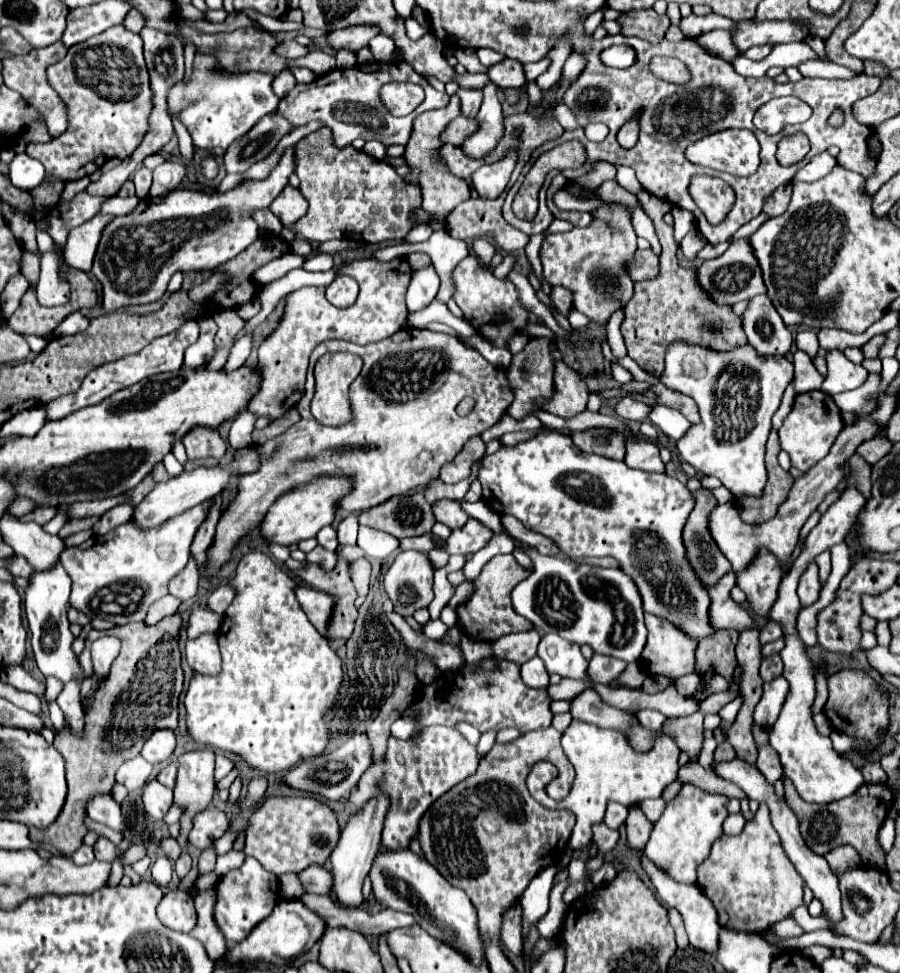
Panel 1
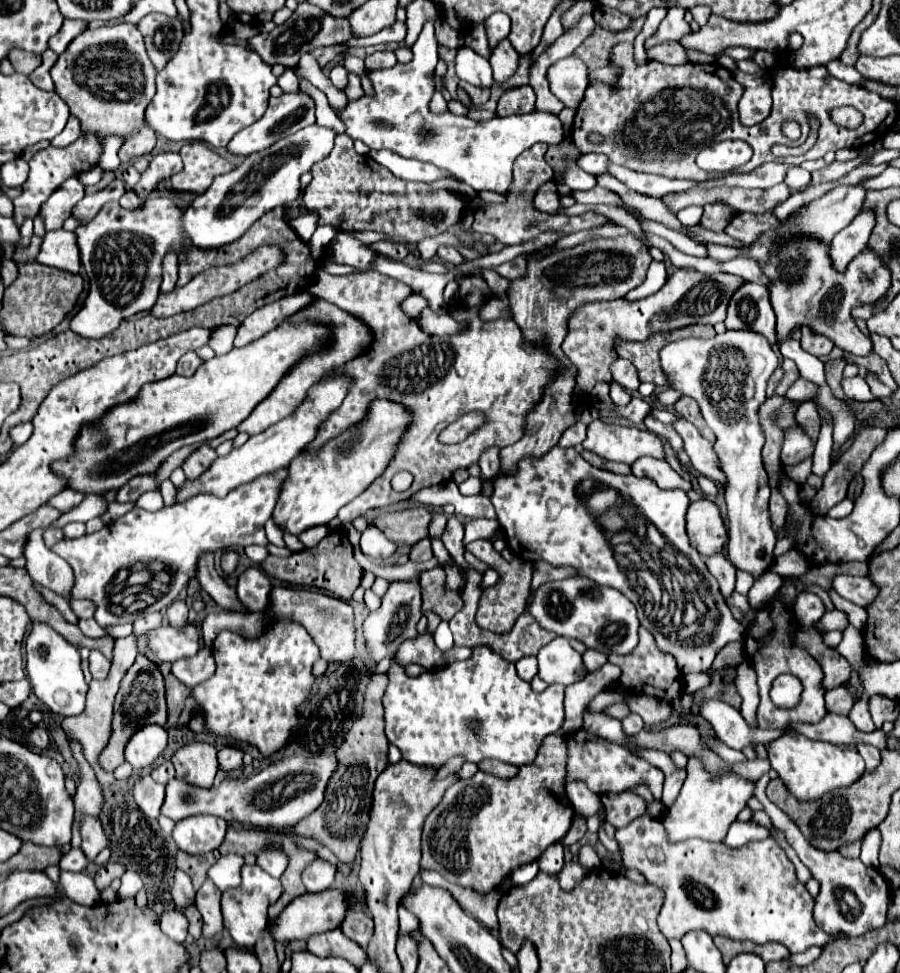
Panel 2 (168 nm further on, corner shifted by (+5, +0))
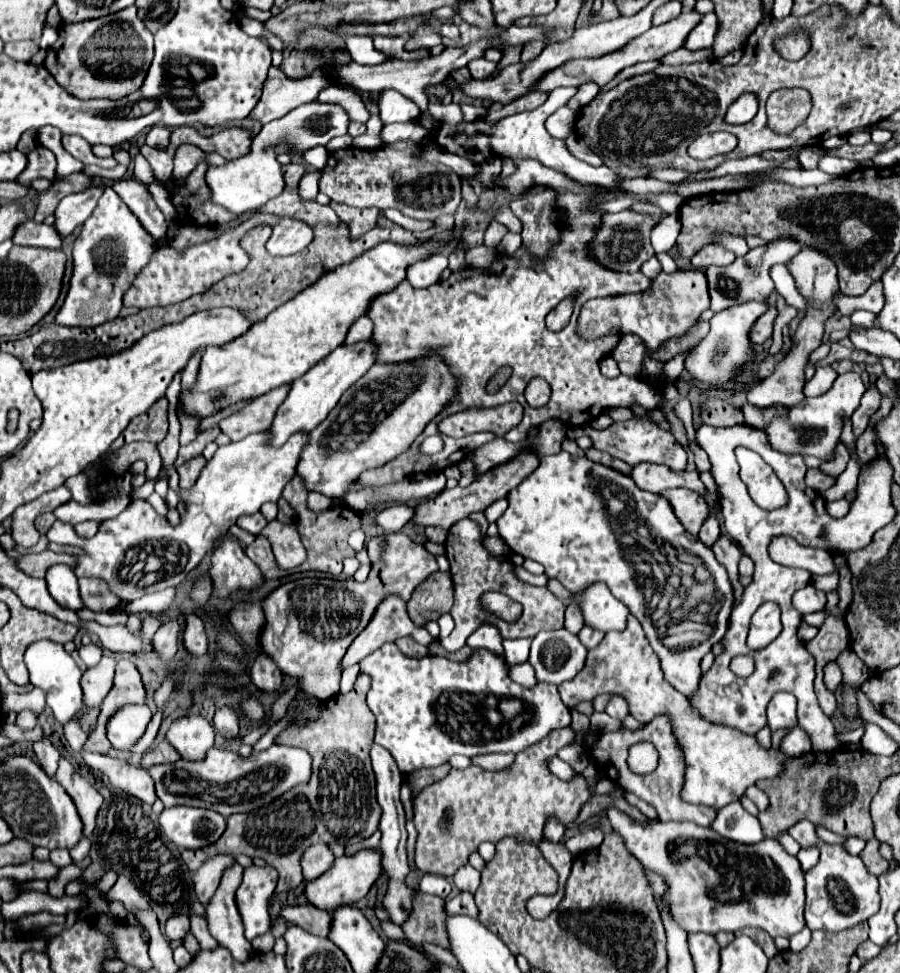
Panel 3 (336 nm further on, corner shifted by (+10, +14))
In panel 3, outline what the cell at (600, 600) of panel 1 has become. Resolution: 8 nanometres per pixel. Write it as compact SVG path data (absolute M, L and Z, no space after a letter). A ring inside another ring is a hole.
M593 584L583 594L573 596L573 600L579 602L587 626L603 632L621 632L625 628L629 610L609 592L605 584Z

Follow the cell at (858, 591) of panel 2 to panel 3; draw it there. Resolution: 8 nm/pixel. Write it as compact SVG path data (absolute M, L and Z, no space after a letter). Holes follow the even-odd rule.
M777 536L769 544L769 556L773 562L781 566L805 568L811 574L833 574L837 572L833 558L827 550L801 546L797 540L789 536Z

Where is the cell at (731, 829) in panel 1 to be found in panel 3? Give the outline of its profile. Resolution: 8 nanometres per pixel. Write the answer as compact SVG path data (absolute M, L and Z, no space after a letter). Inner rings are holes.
M739 800L721 808L711 828L723 838L733 840L737 844L757 844L763 840L759 820L745 812Z

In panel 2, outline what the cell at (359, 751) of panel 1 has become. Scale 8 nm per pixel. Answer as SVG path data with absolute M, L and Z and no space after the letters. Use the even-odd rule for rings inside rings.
M286 756L246 780L228 778L210 790L190 786L182 780L170 780L166 784L162 814L176 822L194 814L212 814L226 822L240 820L258 826L294 826L322 804L328 778L332 778L334 768L338 768L338 758L334 756Z

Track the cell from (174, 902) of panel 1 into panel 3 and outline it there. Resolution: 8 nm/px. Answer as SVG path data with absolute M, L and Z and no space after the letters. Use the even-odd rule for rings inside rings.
M171 916L165 924L165 934L169 940L183 940L185 934L189 932L191 924L187 916Z

